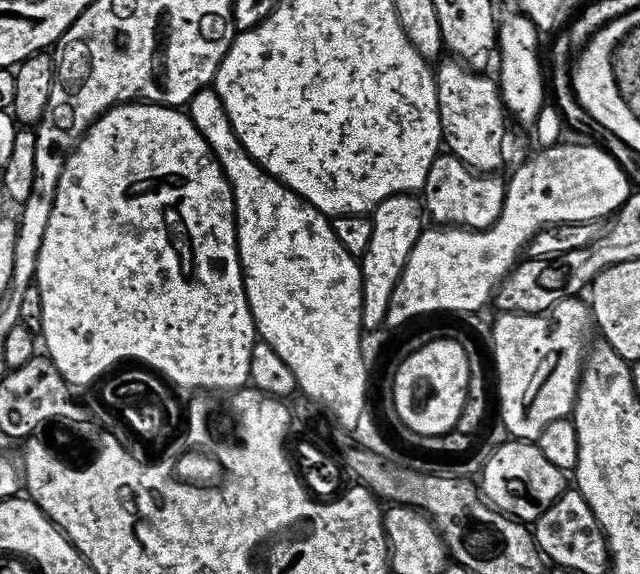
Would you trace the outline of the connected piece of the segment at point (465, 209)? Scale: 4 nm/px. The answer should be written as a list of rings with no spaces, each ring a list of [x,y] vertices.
[[[440,153],[435,156],[435,160],[429,165],[429,177],[425,181],[423,190],[421,192],[422,202],[425,204],[426,214],[432,215],[434,222],[439,225],[454,225],[457,227],[466,227],[468,229],[482,229],[488,226],[489,219],[486,219],[483,214],[486,213],[486,203],[490,199],[495,201],[502,200],[505,194],[505,183],[501,178],[497,178],[491,173],[476,173],[467,166],[465,161],[459,160],[458,157],[452,153]]]

